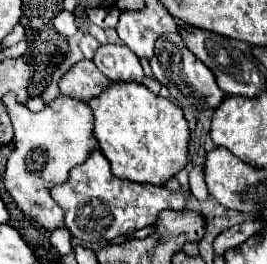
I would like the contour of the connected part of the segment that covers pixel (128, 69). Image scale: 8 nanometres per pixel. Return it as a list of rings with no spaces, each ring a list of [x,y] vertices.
[[[114,44],[100,46],[94,56],[94,64],[108,80],[124,80],[124,82],[144,80],[140,60],[126,46],[114,46]]]

